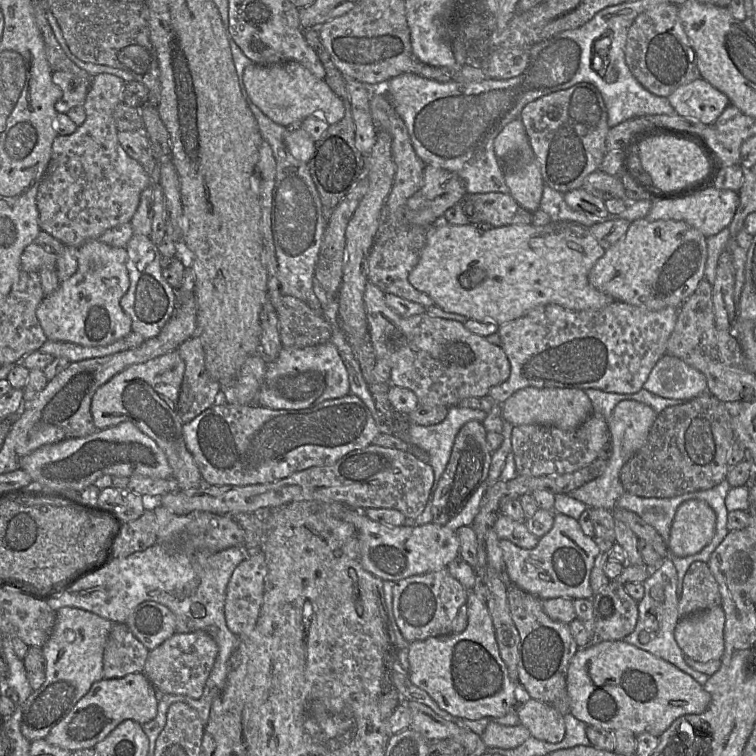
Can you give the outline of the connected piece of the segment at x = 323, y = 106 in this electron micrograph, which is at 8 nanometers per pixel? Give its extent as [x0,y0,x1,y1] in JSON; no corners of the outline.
[243,61,344,127]

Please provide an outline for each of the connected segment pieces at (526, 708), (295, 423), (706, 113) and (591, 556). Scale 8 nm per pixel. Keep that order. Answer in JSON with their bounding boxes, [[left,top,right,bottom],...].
[[517,698,565,743],[183,393,381,486],[667,78,730,125],[499,513,599,600]]

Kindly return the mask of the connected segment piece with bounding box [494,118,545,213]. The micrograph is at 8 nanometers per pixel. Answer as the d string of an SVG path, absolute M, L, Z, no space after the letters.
M521 118L508 123L499 132L494 140L494 151L503 167L505 182L510 189L510 195L519 205L531 213L540 209L545 182Z

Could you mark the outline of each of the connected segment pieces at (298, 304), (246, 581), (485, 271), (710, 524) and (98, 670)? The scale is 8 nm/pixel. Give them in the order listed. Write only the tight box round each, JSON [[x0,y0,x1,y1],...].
[[276,295,331,349],[225,551,267,636],[409,221,615,325],[668,500,716,557],[20,607,113,742]]

